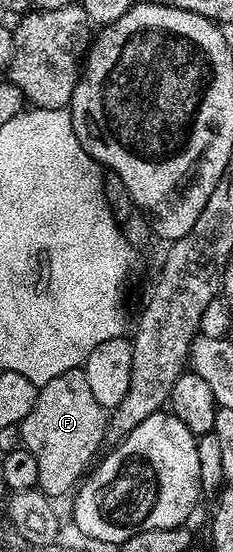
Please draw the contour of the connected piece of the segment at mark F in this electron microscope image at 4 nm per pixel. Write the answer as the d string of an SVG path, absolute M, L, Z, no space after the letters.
M82 369L61 372L61 376L53 376L38 389L33 410L18 425L21 446L37 459L37 489L47 498L60 500L67 493L68 497L92 469L100 453L99 445L107 438L109 414L97 404Z

